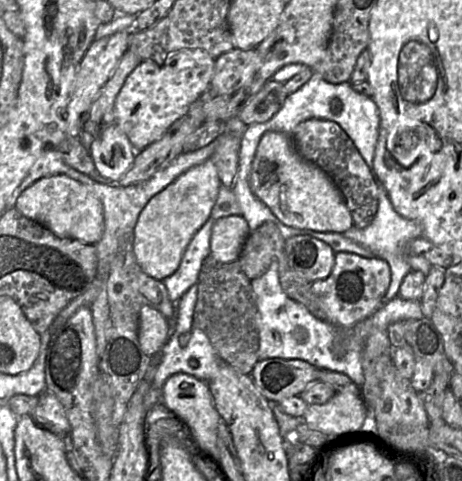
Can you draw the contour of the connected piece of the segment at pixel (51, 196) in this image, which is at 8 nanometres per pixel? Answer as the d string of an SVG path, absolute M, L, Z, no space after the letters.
M51 175L36 181L20 194L14 207L60 238L96 245L104 233L104 211L100 199L86 186L65 175Z

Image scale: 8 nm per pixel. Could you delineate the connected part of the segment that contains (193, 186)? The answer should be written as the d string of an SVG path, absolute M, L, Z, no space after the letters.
M211 159L178 176L150 199L133 232L132 250L144 273L163 281L178 269L183 253L196 232L211 218L221 180Z

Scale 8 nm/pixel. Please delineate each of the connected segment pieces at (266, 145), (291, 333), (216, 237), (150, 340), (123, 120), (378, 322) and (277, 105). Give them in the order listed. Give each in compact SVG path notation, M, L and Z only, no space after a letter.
M269 131L262 136L249 183L252 193L286 226L329 233L344 233L353 227L339 189L321 168L300 156L288 134Z
M273 259L267 271L259 278L251 281L252 293L257 307L257 325L259 332L259 361L267 358L299 359L306 361L319 369L336 371L347 375L358 387L364 383L364 373L361 360L361 349L358 341L351 340L351 334L347 340L348 352L344 357L338 357L334 353L334 340L337 338L336 329L327 321L313 316L305 306L290 299L282 290L278 262Z
M242 215L220 218L212 228L209 255L221 263L237 261L250 232Z
M142 306L139 314L138 339L143 352L156 356L171 335L171 321L150 306Z
M183 49L142 60L128 75L114 104L114 118L136 152L159 140L208 91L215 58L202 49Z
M399 296L387 300L373 315L375 329L386 330L396 321L425 318L419 301L407 300Z
M270 79L247 99L237 117L247 126L266 122L281 109L287 96L284 84Z

